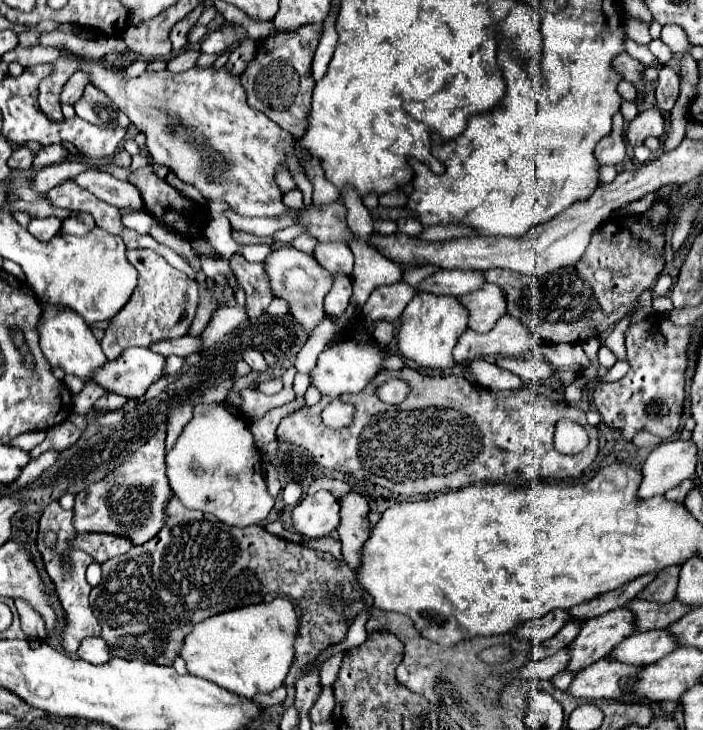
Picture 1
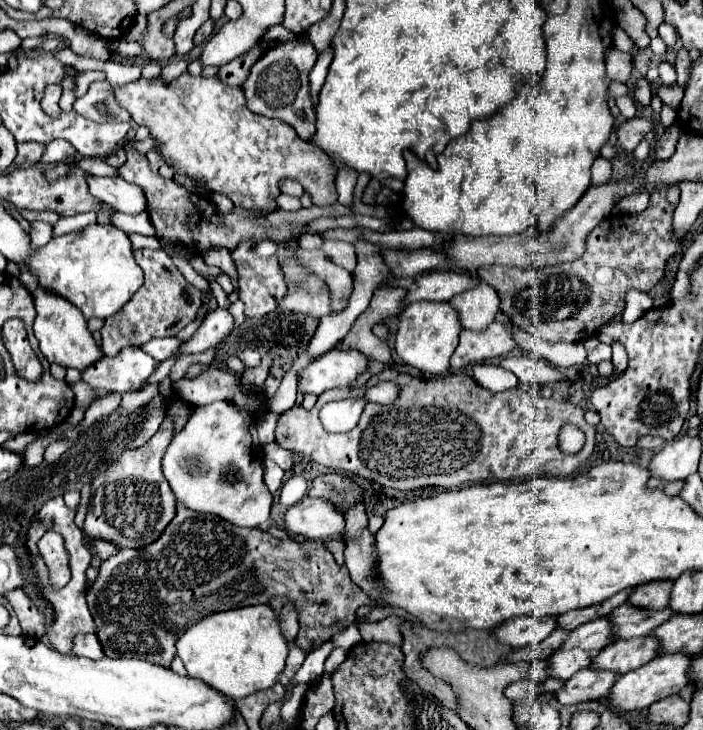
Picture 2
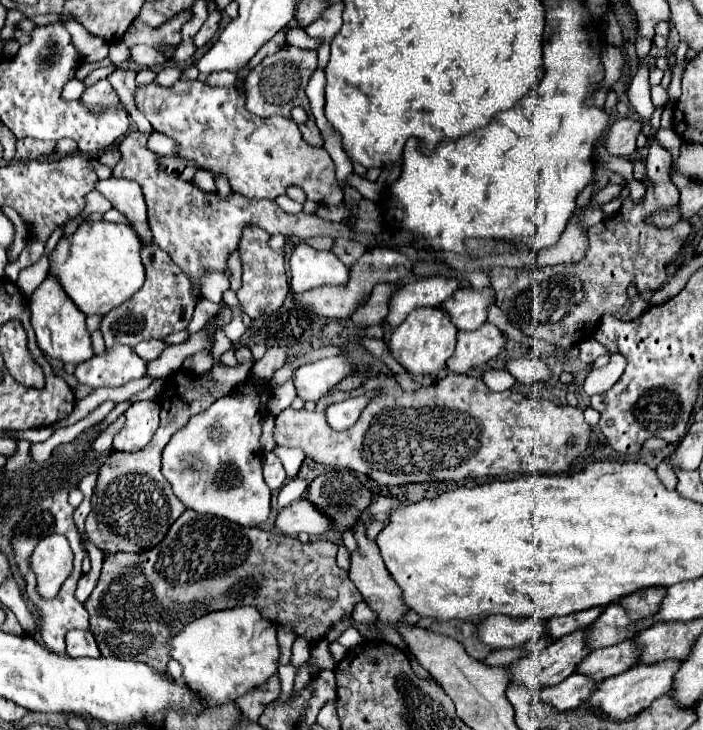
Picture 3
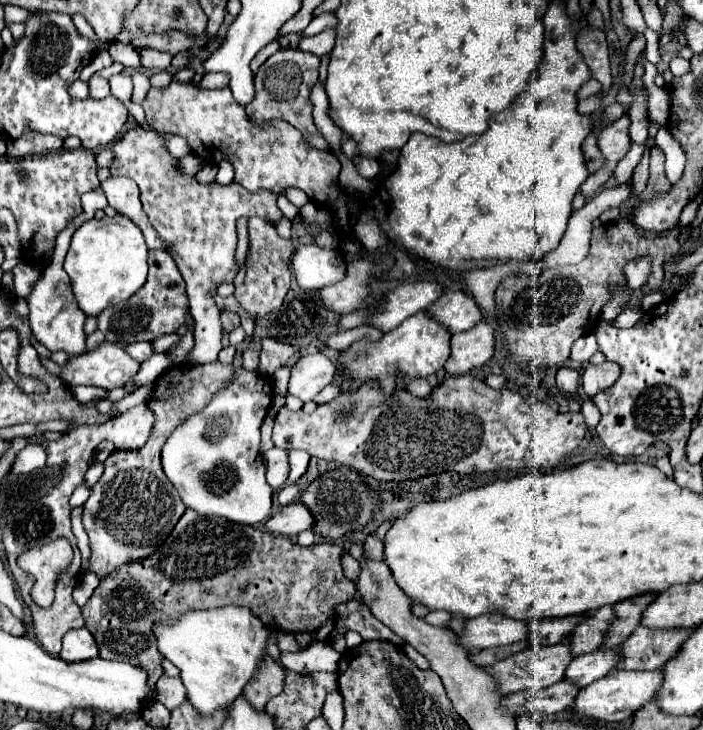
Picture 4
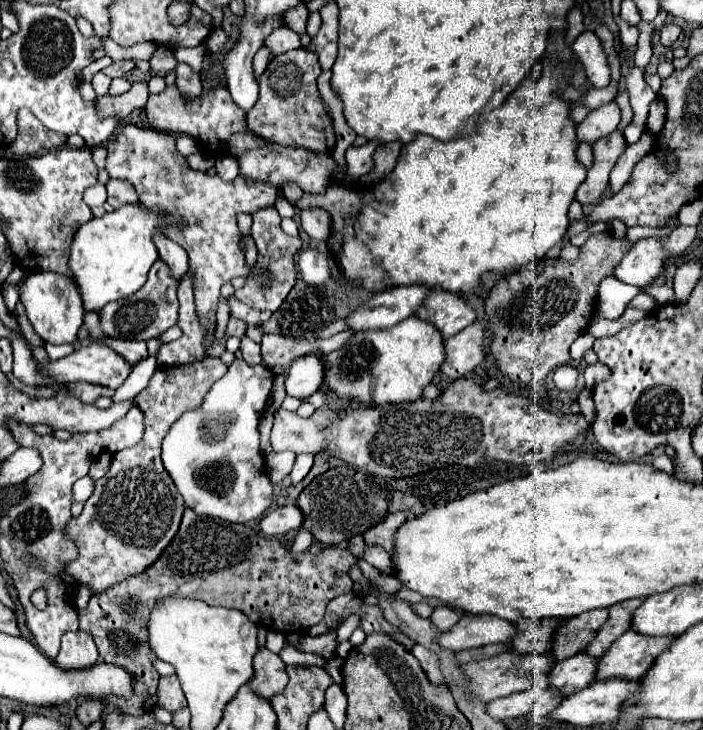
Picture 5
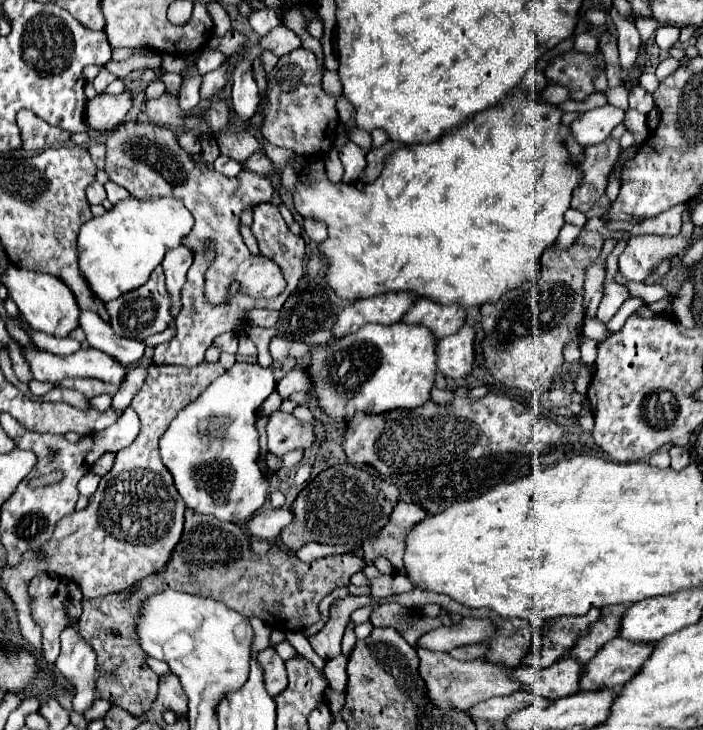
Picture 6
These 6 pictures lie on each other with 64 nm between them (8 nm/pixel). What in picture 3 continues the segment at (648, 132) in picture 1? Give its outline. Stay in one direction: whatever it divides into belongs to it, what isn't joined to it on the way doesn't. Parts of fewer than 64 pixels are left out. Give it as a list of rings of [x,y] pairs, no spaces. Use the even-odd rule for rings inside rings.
[[[620,118],[608,126],[606,136],[602,138],[604,148],[612,156],[630,156],[636,150],[636,136],[642,130],[642,124],[632,118]]]

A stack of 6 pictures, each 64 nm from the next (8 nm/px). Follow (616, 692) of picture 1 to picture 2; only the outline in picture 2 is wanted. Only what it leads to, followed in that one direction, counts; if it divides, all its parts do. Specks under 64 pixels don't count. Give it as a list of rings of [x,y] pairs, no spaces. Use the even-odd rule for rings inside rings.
[[[584,668],[566,680],[564,686],[554,692],[554,696],[562,706],[580,704],[584,700],[600,700],[608,694],[618,676],[620,674],[616,672],[596,672],[592,668]]]

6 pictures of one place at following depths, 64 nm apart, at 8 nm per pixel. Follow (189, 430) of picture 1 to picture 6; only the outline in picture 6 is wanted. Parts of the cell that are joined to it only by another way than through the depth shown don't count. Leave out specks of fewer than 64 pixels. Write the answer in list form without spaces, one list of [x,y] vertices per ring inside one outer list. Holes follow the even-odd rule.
[[[236,362],[170,422],[168,430],[160,438],[160,456],[188,508],[234,524],[246,522],[256,510],[262,508],[268,498],[268,480],[262,476],[258,466],[258,432],[254,428],[254,420],[260,404],[274,392],[274,388],[276,380],[270,368]]]

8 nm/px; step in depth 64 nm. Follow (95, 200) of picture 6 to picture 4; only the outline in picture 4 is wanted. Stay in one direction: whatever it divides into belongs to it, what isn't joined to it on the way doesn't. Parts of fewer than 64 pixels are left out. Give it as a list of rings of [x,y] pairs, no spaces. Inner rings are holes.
[[[100,187],[95,188],[81,196],[83,212],[75,217],[73,221],[56,238],[56,246],[52,255],[52,261],[48,268],[40,274],[36,284],[32,286],[32,292],[26,296],[28,308],[30,308],[30,328],[32,334],[50,350],[68,350],[68,356],[78,356],[86,352],[86,334],[84,334],[84,312],[80,312],[80,306],[76,304],[76,296],[72,296],[72,286],[68,284],[68,274],[64,272],[63,262],[68,252],[69,245],[76,228],[84,222],[94,218],[97,210],[104,210],[108,201]]]

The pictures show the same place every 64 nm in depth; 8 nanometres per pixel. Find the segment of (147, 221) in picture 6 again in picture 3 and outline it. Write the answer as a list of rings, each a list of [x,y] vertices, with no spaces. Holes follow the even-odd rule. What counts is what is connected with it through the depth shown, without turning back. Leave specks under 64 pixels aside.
[[[106,220],[84,222],[68,240],[58,242],[50,256],[50,272],[60,278],[66,294],[86,316],[104,316],[132,298],[132,294],[136,294],[144,284],[140,250],[140,236],[130,226]]]

